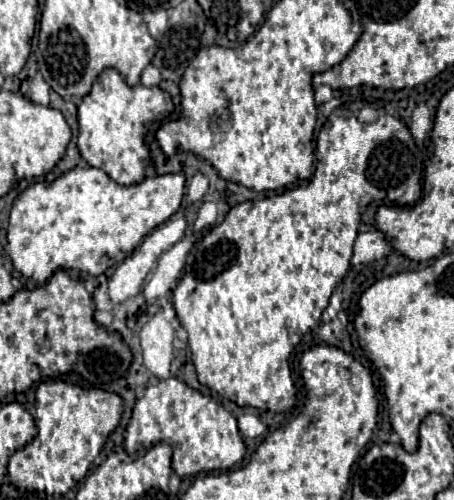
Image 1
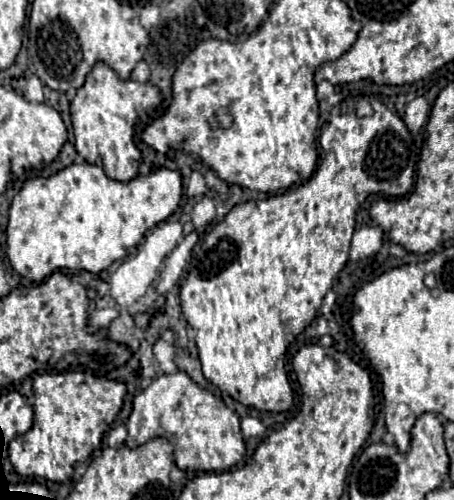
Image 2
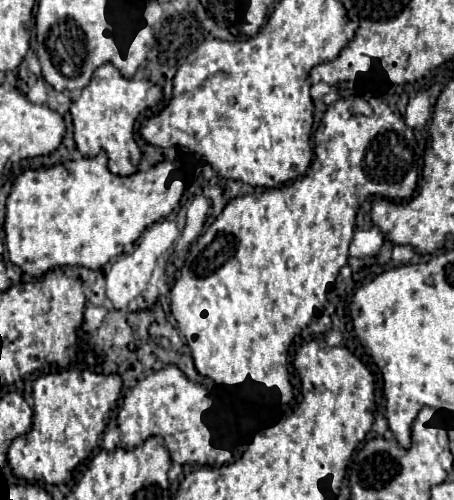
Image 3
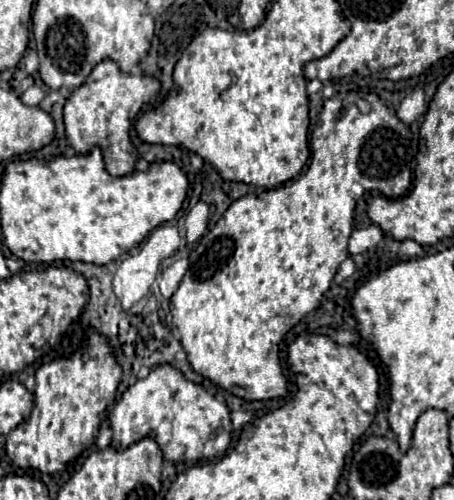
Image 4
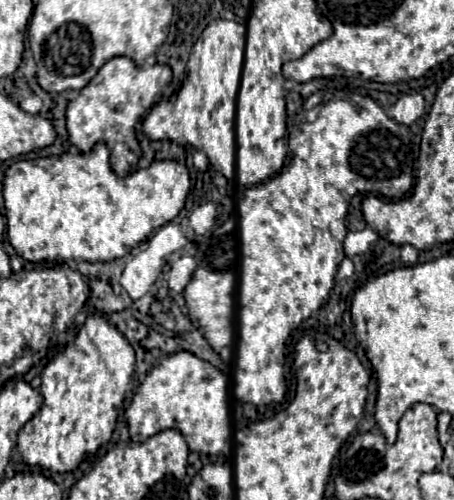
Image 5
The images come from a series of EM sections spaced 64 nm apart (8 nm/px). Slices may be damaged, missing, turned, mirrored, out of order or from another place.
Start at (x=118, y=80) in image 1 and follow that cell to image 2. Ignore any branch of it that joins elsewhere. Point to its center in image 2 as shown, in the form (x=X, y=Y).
(x=103, y=118)

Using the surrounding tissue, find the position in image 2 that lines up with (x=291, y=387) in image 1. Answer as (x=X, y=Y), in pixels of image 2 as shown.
(x=289, y=390)

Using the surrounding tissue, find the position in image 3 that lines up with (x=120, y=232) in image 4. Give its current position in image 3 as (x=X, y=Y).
(x=118, y=229)

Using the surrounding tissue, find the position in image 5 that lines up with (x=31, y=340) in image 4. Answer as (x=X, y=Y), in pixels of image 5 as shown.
(x=35, y=343)

